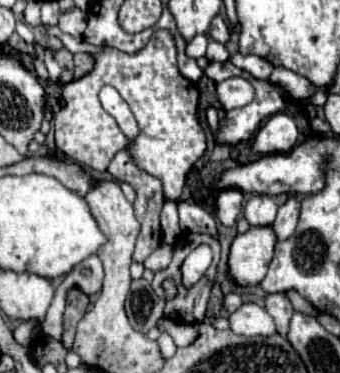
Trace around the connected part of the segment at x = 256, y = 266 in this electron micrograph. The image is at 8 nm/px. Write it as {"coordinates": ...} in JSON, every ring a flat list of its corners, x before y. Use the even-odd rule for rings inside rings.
{"coordinates":[[250,226,246,234,238,234,230,248,228,272,240,286,258,284,272,260,276,246,272,226]]}

